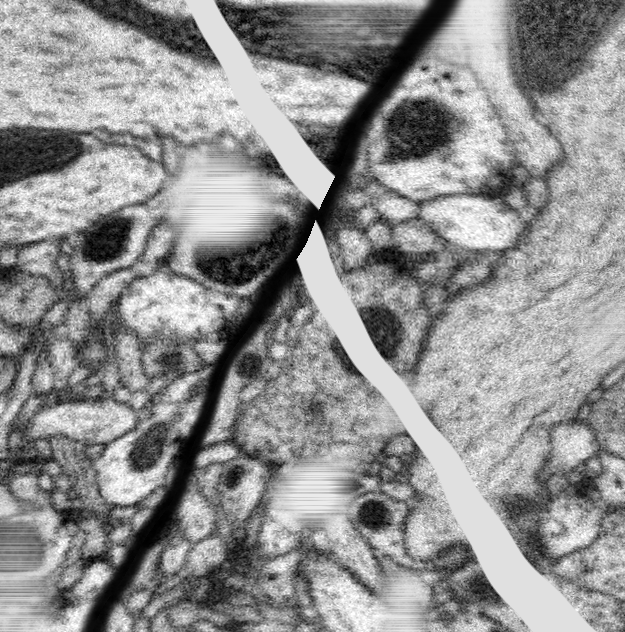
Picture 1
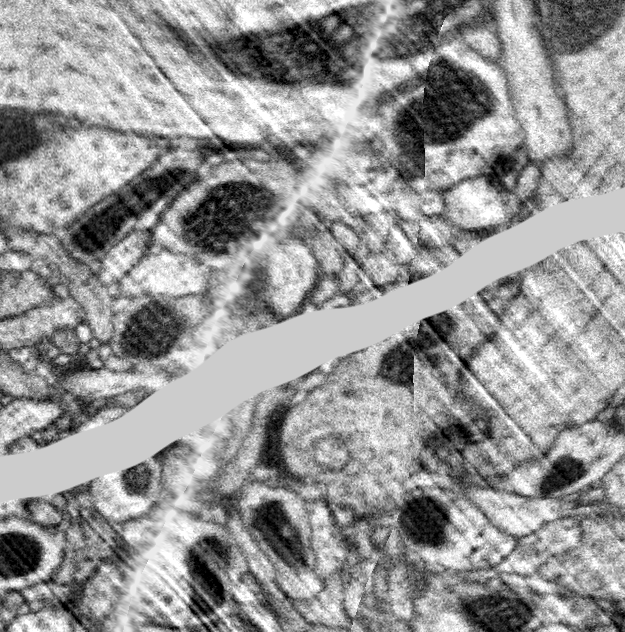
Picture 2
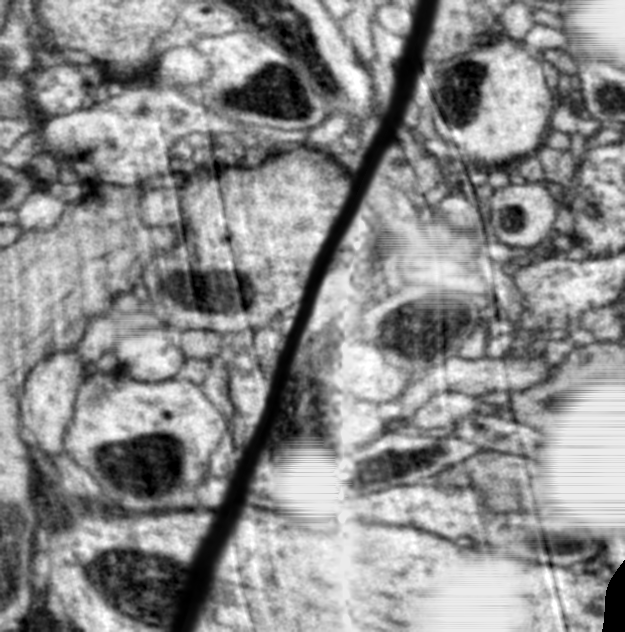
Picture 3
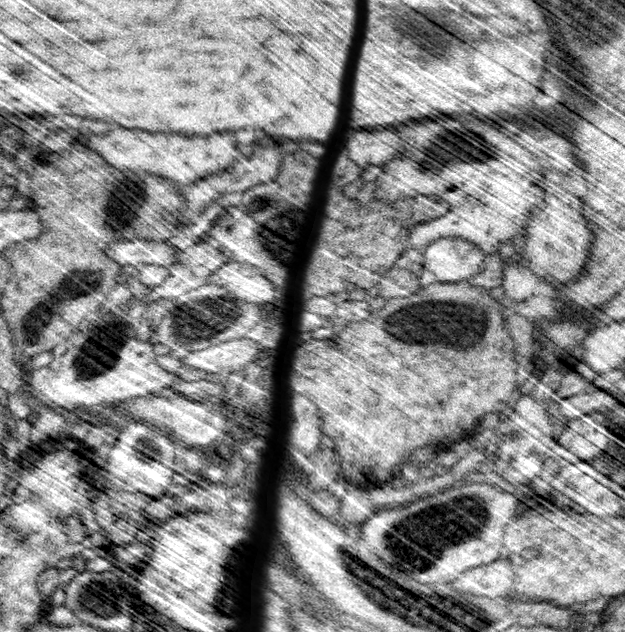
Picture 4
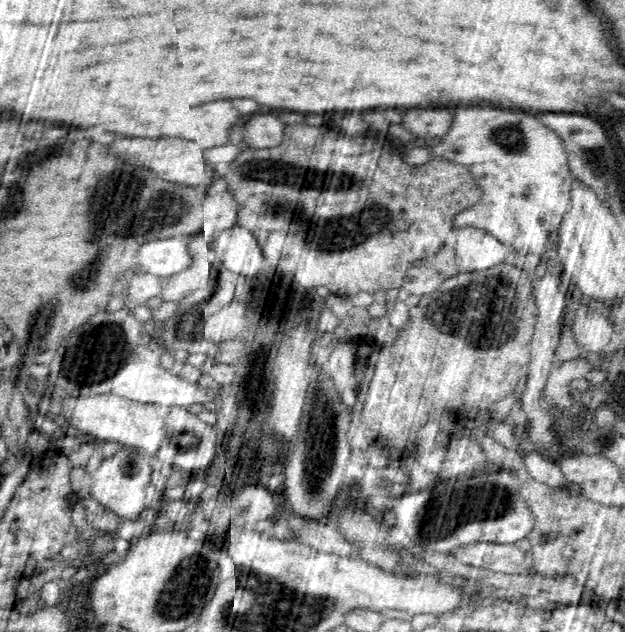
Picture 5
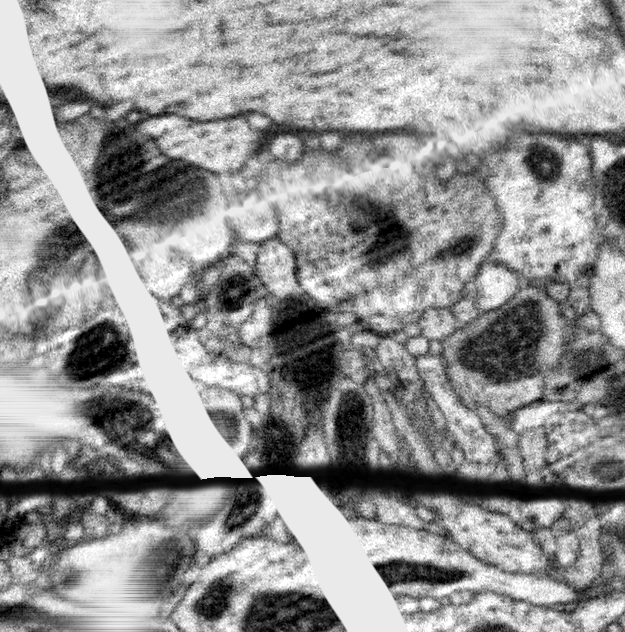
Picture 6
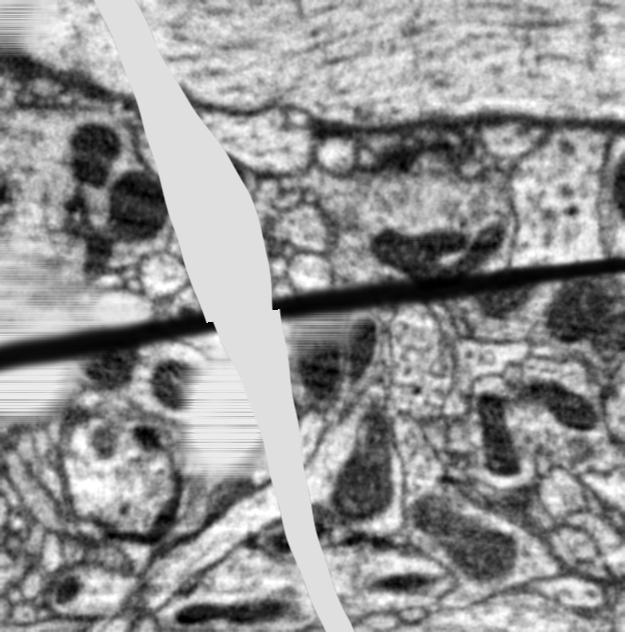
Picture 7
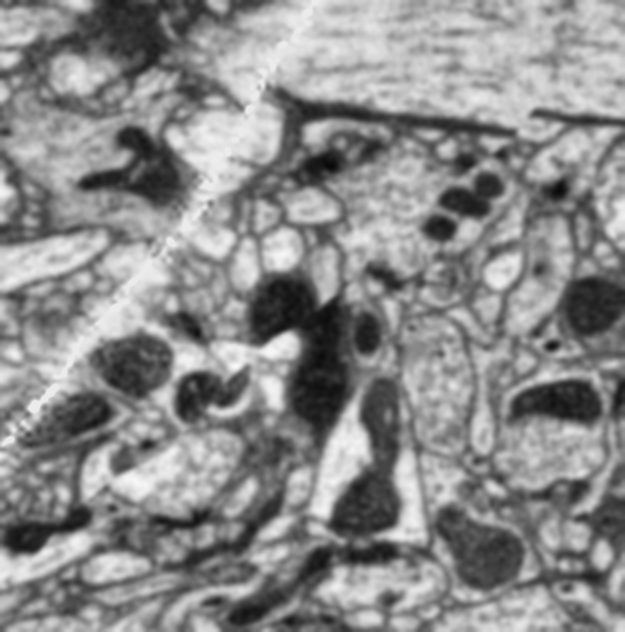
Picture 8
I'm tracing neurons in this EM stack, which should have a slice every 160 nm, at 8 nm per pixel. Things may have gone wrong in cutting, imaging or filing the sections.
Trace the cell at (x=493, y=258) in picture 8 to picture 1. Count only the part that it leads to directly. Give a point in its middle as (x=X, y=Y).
(x=479, y=223)

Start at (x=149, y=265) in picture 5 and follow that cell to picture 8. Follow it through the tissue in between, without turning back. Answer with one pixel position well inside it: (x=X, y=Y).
(x=215, y=243)

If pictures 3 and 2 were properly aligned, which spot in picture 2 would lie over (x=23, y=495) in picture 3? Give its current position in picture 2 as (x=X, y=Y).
(x=565, y=48)

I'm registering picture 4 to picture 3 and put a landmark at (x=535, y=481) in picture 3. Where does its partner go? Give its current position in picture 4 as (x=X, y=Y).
(x=58, y=203)

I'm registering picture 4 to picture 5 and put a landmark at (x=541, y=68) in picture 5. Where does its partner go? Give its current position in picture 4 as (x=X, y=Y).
(x=530, y=91)

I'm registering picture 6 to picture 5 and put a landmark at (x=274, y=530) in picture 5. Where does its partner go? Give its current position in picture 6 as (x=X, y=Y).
(x=266, y=530)

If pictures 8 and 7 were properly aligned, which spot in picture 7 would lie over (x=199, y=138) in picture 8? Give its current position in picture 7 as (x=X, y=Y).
(x=248, y=127)

